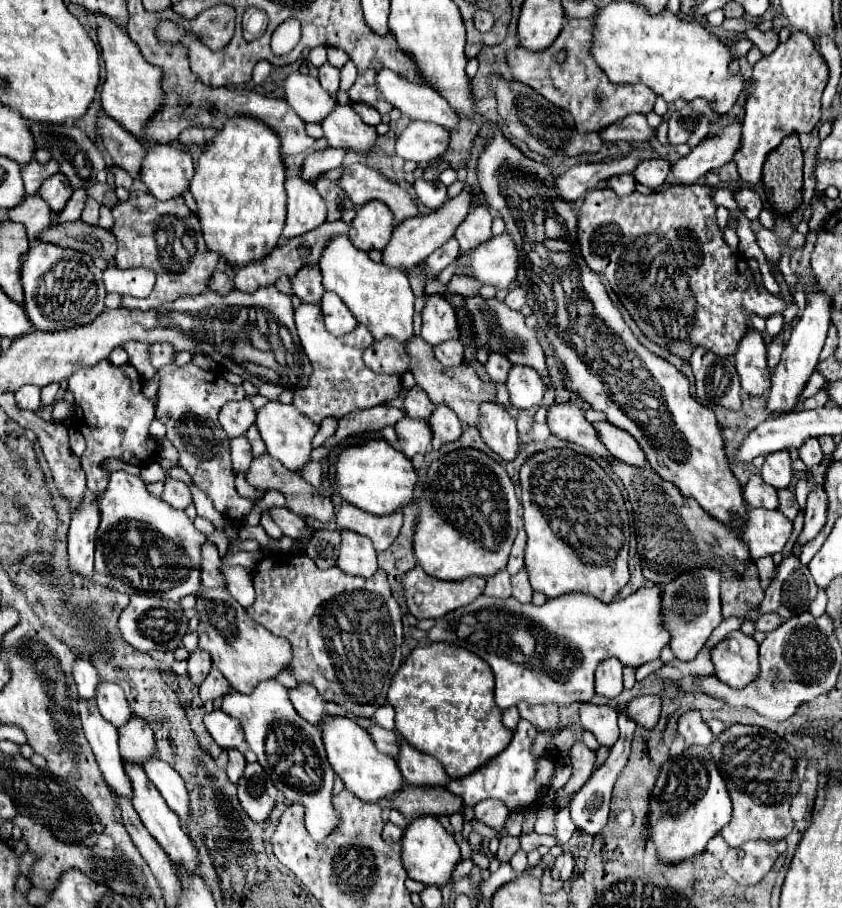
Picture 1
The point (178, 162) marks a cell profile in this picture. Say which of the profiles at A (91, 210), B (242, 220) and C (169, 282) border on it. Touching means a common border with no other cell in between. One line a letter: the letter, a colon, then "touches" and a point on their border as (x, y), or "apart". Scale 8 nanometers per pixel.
A: apart
B: touches (191, 178)
C: touches (168, 199)

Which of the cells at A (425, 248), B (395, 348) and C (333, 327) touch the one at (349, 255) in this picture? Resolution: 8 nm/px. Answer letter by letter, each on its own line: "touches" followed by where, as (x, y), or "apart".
A: touches (393, 269)
B: touches (391, 337)
C: touches (344, 304)

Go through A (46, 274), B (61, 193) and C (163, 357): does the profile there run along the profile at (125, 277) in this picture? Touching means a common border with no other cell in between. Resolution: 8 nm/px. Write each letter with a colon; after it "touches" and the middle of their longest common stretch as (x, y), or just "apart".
A: touches (102, 282)
B: apart
C: apart

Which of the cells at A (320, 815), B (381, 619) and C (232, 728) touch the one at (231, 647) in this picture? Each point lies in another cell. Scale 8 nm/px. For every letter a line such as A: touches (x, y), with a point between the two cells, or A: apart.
A: touches (253, 688)
B: touches (273, 633)
C: apart

